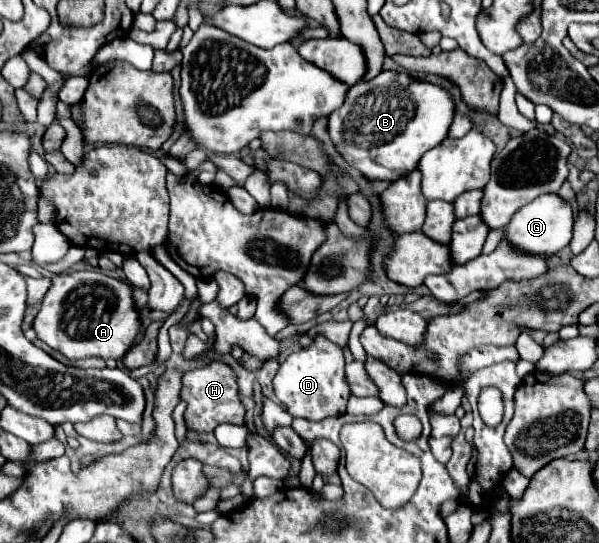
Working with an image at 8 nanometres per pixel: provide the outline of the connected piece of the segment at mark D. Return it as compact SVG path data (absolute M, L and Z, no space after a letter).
M318 334L314 336L308 348L290 354L280 364L274 376L274 392L292 416L314 420L314 422L320 422L330 416L340 416L346 412L348 398L352 396L344 366L346 362L342 356L342 348L330 342L324 334Z

